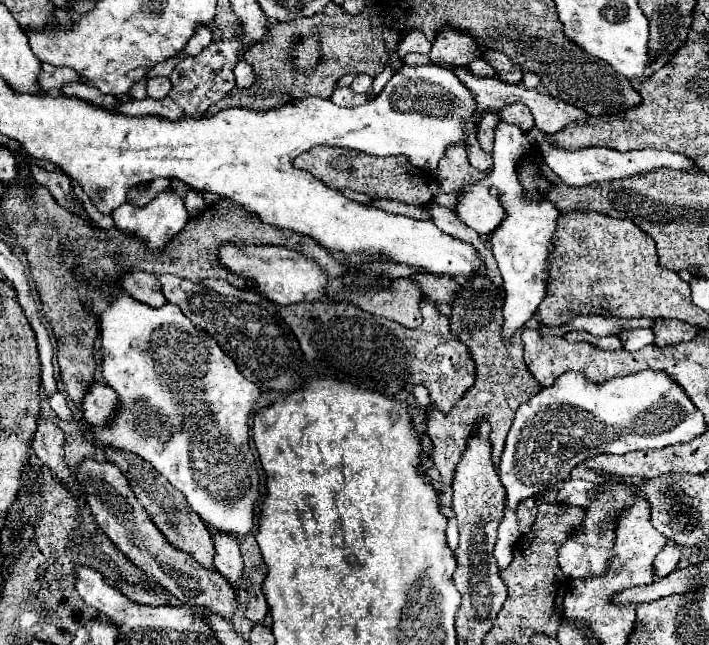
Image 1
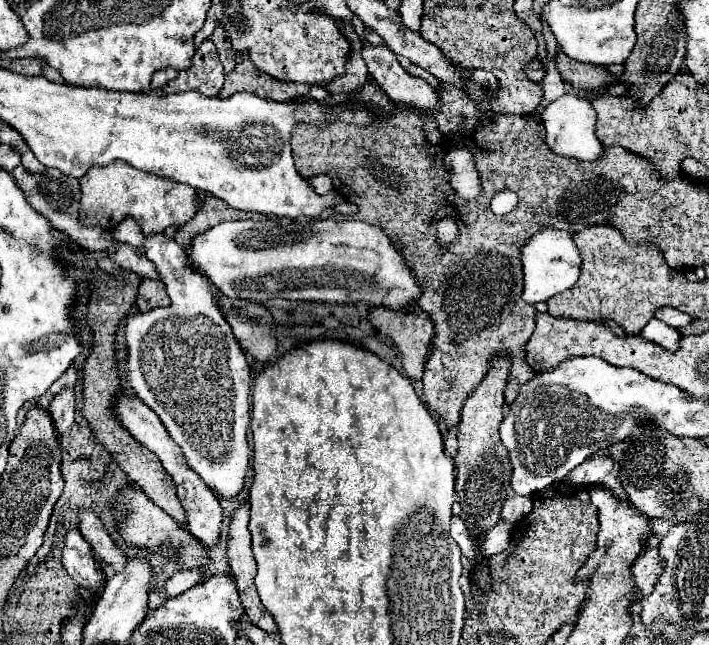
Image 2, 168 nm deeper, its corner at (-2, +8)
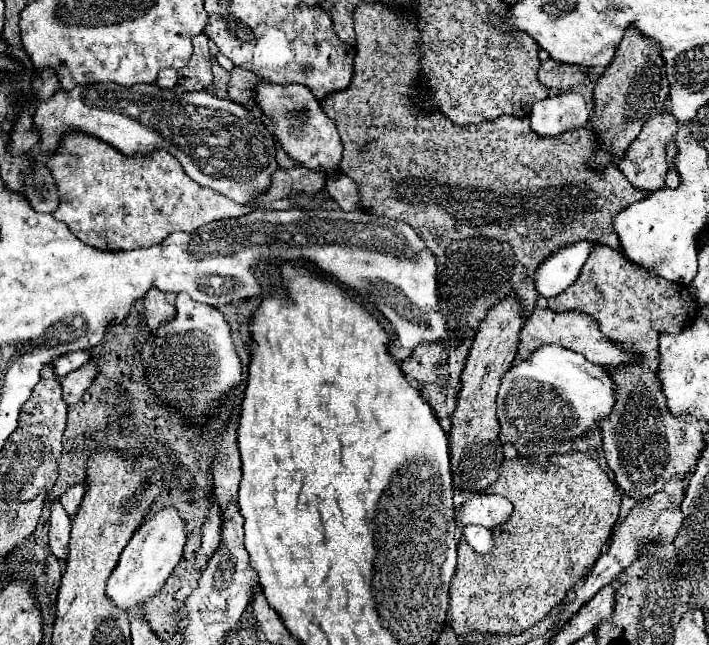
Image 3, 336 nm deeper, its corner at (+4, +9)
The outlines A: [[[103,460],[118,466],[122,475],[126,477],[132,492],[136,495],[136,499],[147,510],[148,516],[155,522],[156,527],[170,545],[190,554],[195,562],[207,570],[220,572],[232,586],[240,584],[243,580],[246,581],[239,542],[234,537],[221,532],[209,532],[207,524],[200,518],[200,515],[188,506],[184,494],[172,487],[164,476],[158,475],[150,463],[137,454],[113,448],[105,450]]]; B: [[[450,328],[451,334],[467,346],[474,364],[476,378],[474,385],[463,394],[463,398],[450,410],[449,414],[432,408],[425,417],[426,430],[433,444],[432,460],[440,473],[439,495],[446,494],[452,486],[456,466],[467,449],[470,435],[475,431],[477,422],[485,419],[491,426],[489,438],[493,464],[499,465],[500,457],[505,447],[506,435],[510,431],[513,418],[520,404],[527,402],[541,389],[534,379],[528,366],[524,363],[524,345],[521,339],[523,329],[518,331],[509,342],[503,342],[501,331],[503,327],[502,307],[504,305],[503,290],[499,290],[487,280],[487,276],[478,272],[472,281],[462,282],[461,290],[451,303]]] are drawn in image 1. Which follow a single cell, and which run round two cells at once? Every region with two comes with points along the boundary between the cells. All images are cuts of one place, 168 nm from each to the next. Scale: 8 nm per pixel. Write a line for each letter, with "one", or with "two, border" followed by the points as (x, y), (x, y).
A: two, border (211, 533), (214, 547), (213, 564), (217, 570)
B: one

